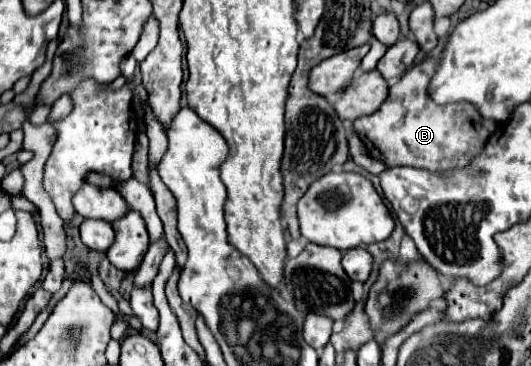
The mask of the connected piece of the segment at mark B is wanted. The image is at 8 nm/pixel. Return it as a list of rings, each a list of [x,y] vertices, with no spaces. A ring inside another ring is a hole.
[[[427,58],[403,74],[403,78],[389,88],[389,98],[371,114],[353,122],[371,158],[383,162],[387,168],[411,166],[437,174],[467,168],[475,154],[481,154],[485,142],[495,132],[495,122],[477,114],[469,102],[453,102],[439,106],[429,98],[429,82],[437,70],[439,58]]]

